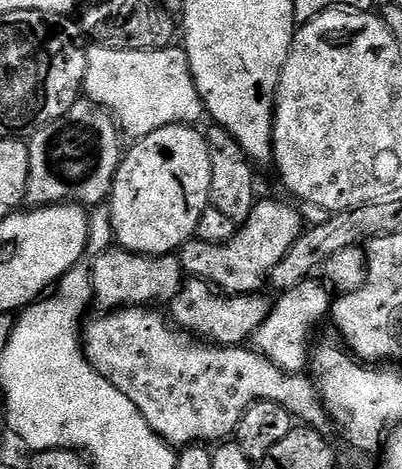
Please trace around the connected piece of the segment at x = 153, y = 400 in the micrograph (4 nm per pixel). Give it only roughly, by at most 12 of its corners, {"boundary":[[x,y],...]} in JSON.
{"boundary":[[124,306],[89,364],[173,448],[230,439],[255,402],[329,414],[310,377]]}

